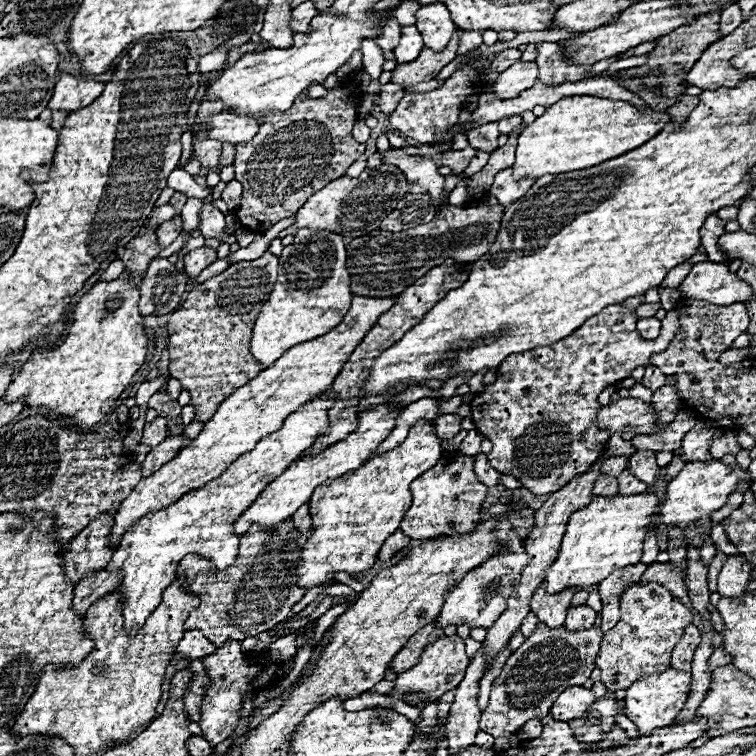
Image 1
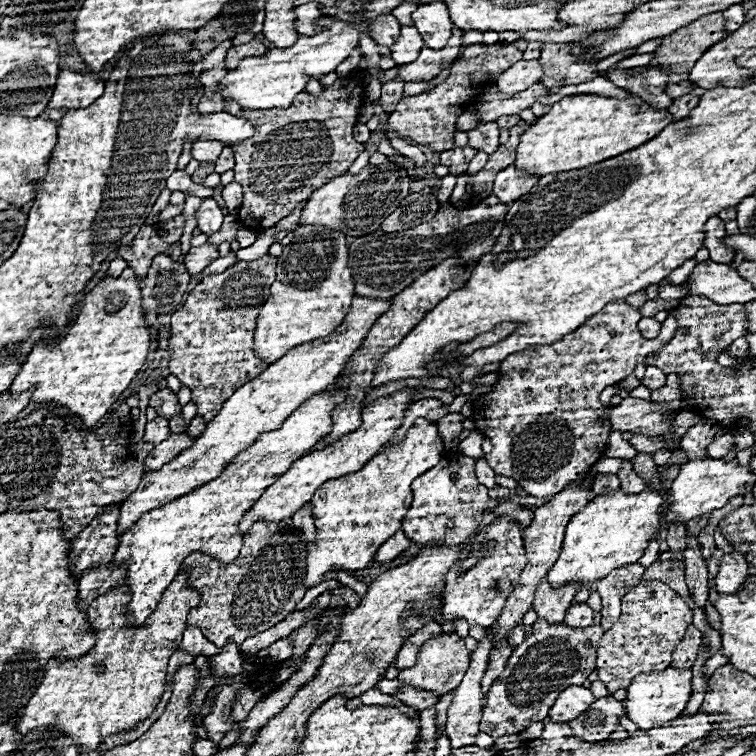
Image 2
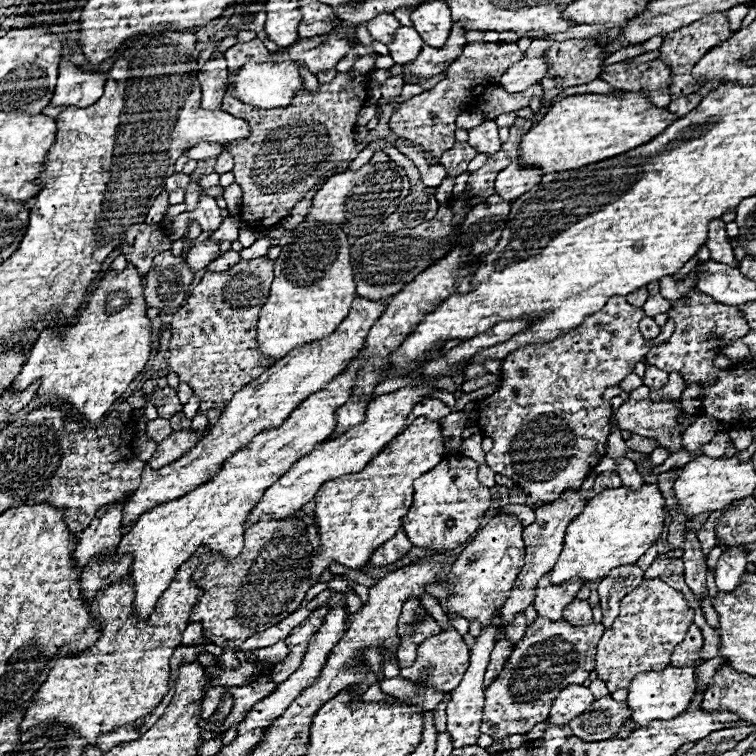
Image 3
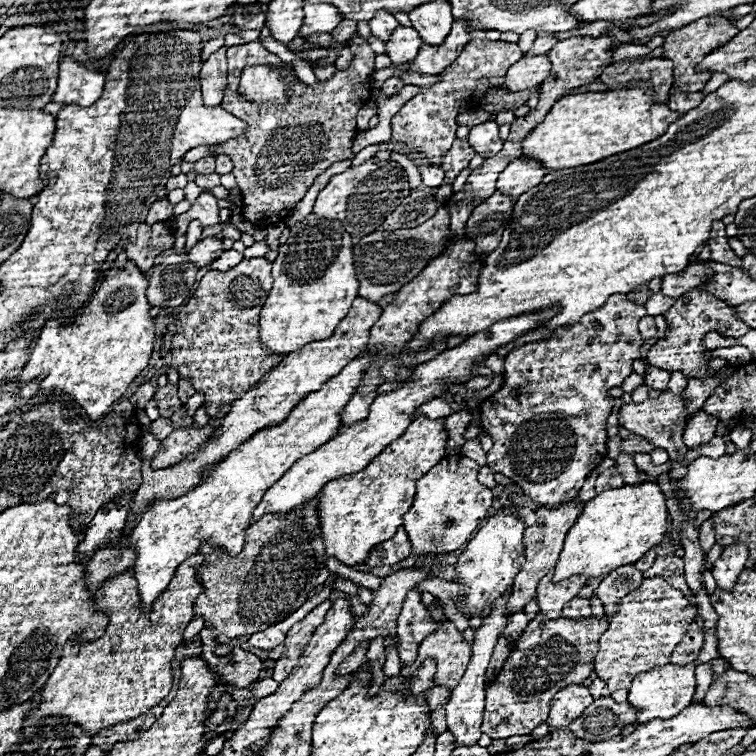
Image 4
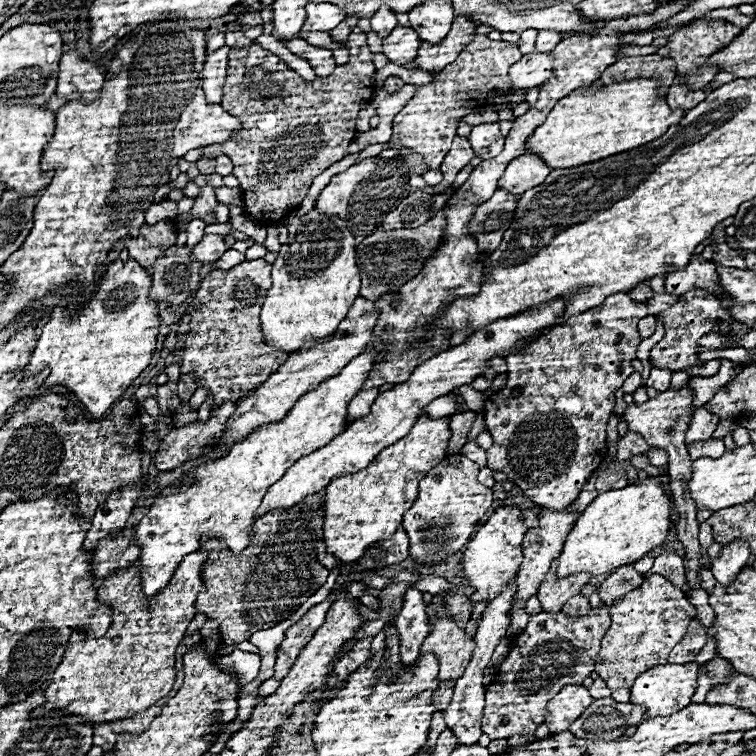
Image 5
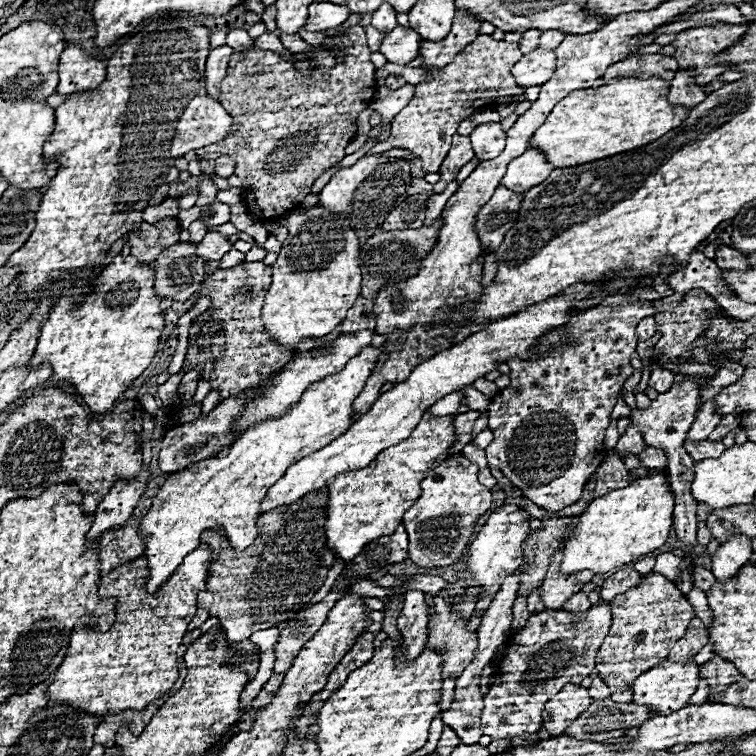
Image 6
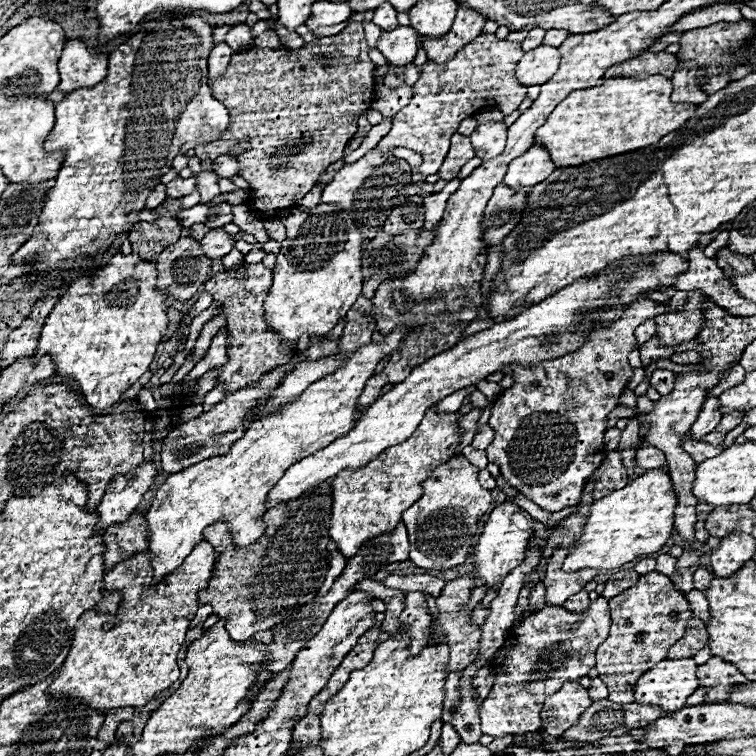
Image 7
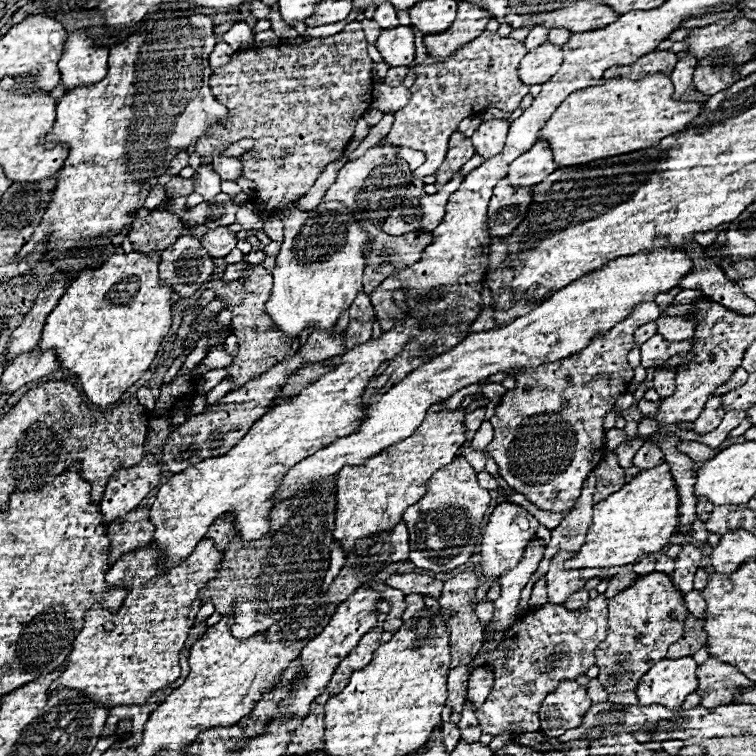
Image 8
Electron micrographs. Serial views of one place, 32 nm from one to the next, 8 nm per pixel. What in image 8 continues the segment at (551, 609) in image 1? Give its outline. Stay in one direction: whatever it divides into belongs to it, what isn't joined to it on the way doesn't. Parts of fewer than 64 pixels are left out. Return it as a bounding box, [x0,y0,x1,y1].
[546,550,598,604]

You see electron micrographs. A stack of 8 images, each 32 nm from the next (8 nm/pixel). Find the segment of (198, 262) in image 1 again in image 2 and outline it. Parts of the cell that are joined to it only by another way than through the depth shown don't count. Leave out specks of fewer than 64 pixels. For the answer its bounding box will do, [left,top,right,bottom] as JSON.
[184,242,220,274]

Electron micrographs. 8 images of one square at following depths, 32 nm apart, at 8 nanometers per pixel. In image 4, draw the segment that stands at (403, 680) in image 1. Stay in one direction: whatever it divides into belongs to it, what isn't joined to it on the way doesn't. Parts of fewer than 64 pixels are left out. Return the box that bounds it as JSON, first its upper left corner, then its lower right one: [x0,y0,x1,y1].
[402,620,472,690]

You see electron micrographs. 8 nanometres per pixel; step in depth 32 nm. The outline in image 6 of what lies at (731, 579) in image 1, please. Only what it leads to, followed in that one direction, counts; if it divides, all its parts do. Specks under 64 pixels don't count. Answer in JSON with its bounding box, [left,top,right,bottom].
[712,536,752,580]

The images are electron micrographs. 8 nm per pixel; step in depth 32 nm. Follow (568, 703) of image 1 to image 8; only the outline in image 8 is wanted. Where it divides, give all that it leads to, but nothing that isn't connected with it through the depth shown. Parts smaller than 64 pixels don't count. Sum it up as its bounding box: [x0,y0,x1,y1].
[540,680,590,732]

